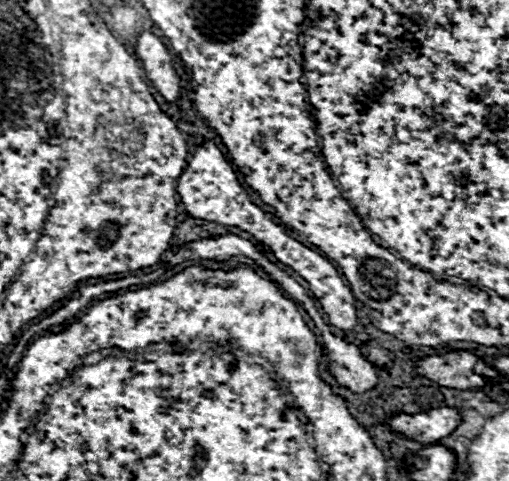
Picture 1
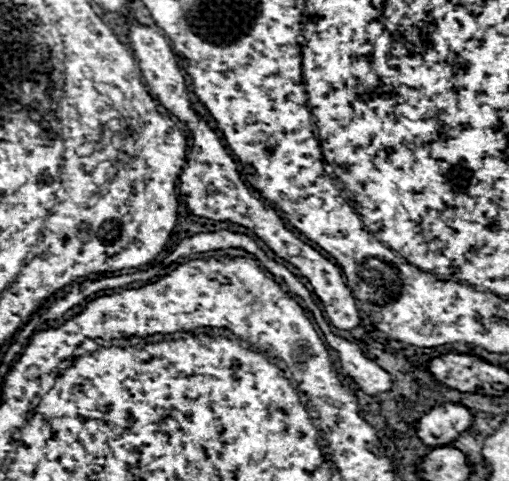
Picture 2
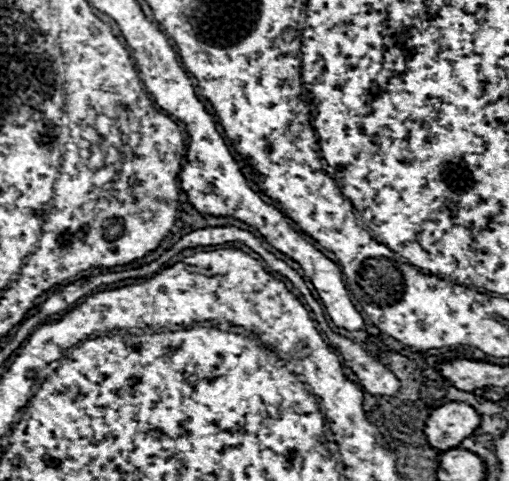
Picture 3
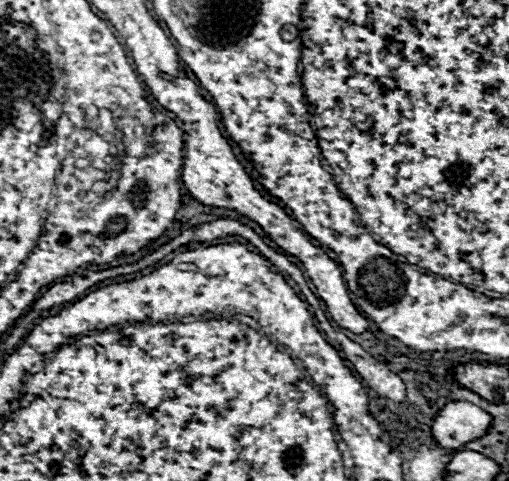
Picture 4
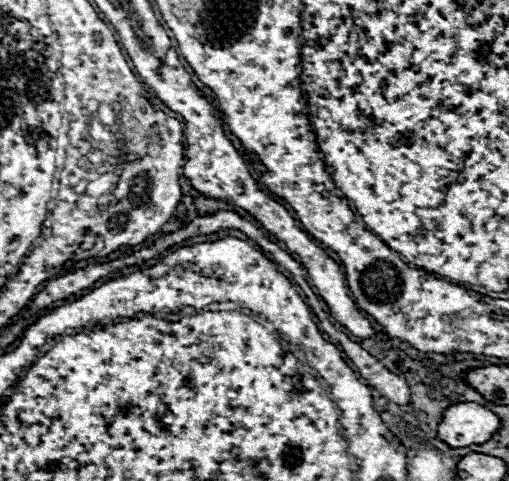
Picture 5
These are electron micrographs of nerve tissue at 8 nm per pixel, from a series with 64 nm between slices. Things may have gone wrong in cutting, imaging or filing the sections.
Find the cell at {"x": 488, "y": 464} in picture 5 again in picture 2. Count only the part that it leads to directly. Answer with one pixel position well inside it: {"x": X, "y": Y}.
{"x": 448, "y": 467}

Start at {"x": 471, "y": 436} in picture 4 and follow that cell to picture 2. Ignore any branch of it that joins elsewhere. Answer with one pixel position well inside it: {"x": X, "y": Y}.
{"x": 441, "y": 426}

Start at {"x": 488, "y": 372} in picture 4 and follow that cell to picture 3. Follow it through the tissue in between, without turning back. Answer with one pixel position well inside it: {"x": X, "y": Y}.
{"x": 492, "y": 382}

